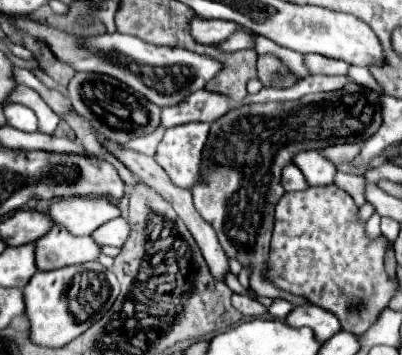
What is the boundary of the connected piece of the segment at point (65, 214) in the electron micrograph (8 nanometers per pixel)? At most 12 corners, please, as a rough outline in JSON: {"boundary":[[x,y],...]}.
{"boundary":[[86,196],[52,202],[46,216],[88,236],[118,218],[116,204]]}

